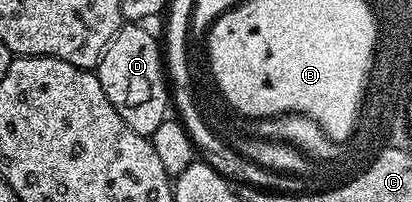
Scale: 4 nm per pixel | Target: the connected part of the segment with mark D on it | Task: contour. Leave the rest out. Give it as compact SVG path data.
M126 23L119 29L117 35L108 43L108 47L104 51L104 55L98 61L98 68L96 70L98 78L100 79L100 87L104 87L104 95L108 95L108 99L112 103L112 107L116 107L116 111L120 115L120 119L124 119L124 123L128 123L128 127L132 127L132 131L136 131L141 137L150 137L156 131L156 127L160 127L160 123L167 120L168 113L166 113L166 105L168 109L168 77L164 72L164 56L163 50L160 48L159 38L153 37L148 30L142 29L141 24L138 23Z

